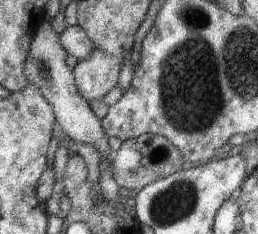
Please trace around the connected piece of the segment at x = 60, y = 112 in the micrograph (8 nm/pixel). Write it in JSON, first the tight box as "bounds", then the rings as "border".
{"bounds":[23,20,116,166],"border":[[[47,20],[41,22],[41,26],[37,28],[34,34],[23,66],[26,80],[31,80],[33,86],[49,102],[55,122],[59,124],[63,133],[70,140],[91,145],[99,155],[99,162],[105,160],[113,166],[116,152],[111,150],[100,120],[93,115],[88,103],[79,96],[75,86],[73,86],[71,68],[65,64],[66,53],[61,48],[59,35],[53,32],[52,25]]]}

